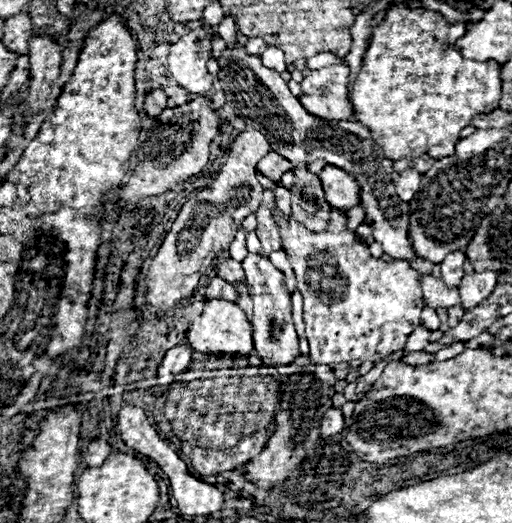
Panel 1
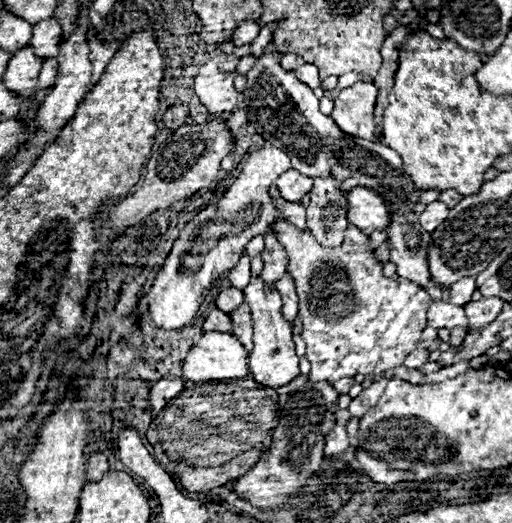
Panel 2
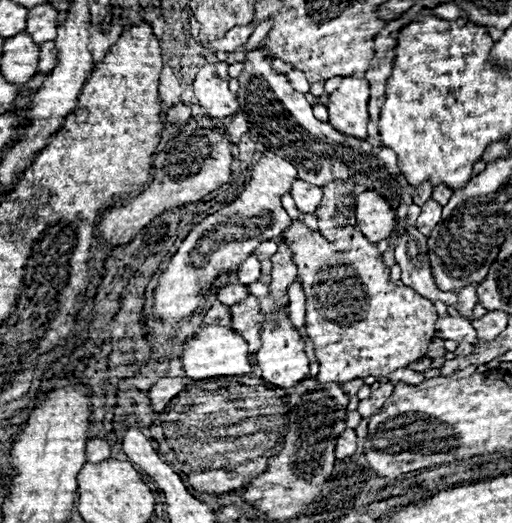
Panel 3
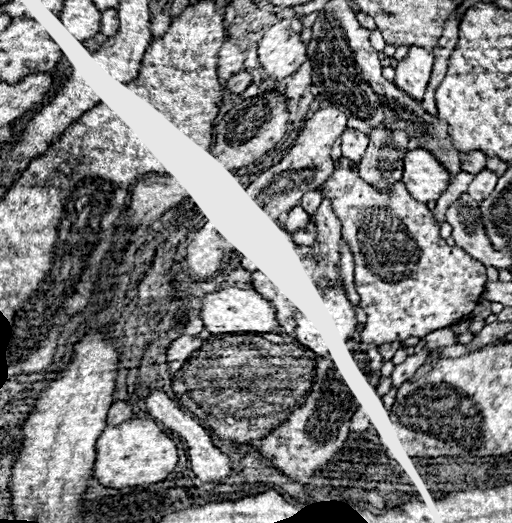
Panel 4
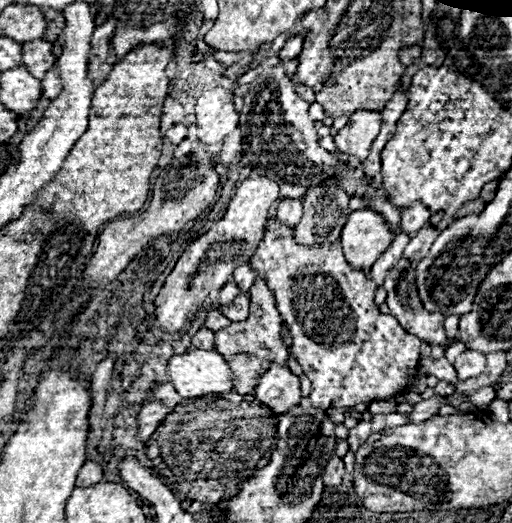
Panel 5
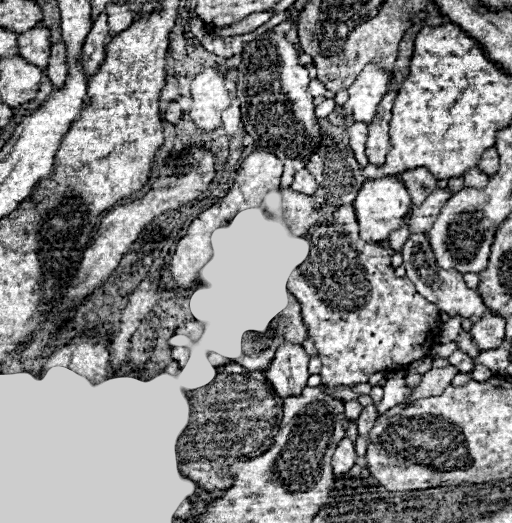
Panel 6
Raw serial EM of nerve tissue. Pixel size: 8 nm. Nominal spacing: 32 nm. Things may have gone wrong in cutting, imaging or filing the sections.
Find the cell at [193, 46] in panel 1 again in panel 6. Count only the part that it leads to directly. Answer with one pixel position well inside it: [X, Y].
[210, 96]

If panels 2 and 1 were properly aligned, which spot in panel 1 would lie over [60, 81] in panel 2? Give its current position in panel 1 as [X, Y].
[33, 76]

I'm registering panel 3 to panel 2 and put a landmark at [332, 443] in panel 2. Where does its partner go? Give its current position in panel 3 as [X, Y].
[342, 444]

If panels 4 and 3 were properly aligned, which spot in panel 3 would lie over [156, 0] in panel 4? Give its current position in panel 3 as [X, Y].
[94, 21]

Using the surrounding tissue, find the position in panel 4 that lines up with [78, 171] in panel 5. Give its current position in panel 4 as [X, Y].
[110, 122]

